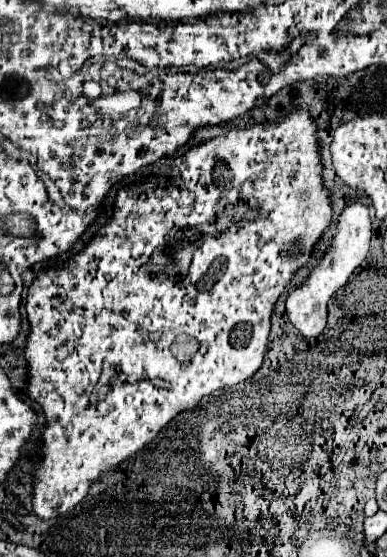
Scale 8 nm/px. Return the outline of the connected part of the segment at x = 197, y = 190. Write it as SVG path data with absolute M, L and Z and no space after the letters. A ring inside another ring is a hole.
M297 111L297 113L291 113L287 119L283 119L281 123L251 125L243 131L233 129L223 137L215 137L203 145L193 147L191 151L185 153L185 157L179 157L173 163L173 175L175 175L177 183L171 184L172 186L168 186L166 189L161 187L153 189L154 191L158 190L157 197L159 199L155 199L155 193L147 193L147 201L135 201L125 189L121 189L117 193L113 221L99 231L99 235L85 247L85 251L73 255L67 263L57 265L51 271L39 273L39 277L33 281L33 285L29 289L29 297L27 297L27 315L29 315L29 323L31 323L31 333L27 339L25 355L29 361L29 377L31 377L29 379L29 397L35 399L37 403L41 403L45 417L47 417L47 429L43 431L43 439L45 439L43 455L45 457L41 461L41 467L35 471L37 483L33 487L33 495L35 495L33 497L33 511L41 519L53 519L57 515L71 511L87 495L91 481L97 481L103 472L118 469L123 461L151 443L157 437L157 433L161 431L161 427L165 427L177 413L193 409L201 397L211 395L217 389L245 381L261 367L263 355L267 351L267 337L269 337L269 327L271 327L269 319L271 319L273 305L275 305L277 297L287 289L293 273L301 265L305 265L315 241L327 229L329 221L333 219L331 203L327 199L327 189L321 183L323 171L321 171L321 163L319 163L319 147L317 147L315 131L317 131L317 127L315 127L315 121L311 119L311 115ZM183 225L189 225L193 229L193 239L199 239L199 243L193 251L189 271L187 271L187 275L183 275L185 283L183 281L169 281L169 277L163 273L151 275L147 269L147 263L151 261L153 251L159 245L165 245L167 239L173 235L173 231L179 231L179 227L183 227ZM105 363L117 365L119 373L125 375L123 385L99 385Z

